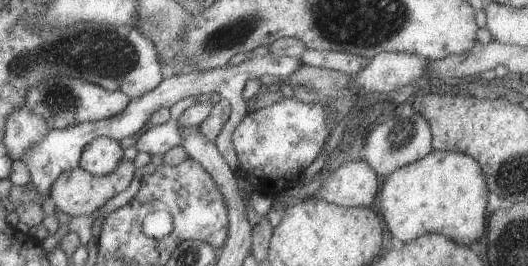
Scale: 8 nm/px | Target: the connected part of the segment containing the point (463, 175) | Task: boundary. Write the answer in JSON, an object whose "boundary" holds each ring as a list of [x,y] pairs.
{"boundary":[[[432,150],[421,160],[397,168],[378,193],[379,209],[394,238],[409,243],[428,233],[447,236],[467,247],[485,234],[488,185],[481,166],[456,151]]]}

